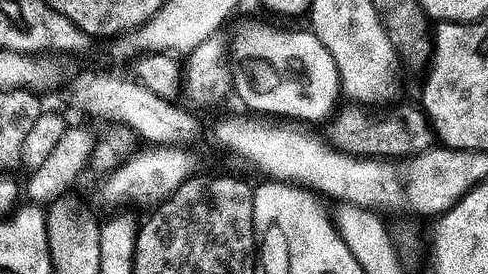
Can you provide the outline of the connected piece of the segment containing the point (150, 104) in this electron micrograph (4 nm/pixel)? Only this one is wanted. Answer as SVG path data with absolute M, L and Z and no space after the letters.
M115 75L87 76L79 79L71 90L74 106L93 118L128 127L133 134L150 138L153 144L189 144L197 134L197 122L185 110L155 95L136 80Z

